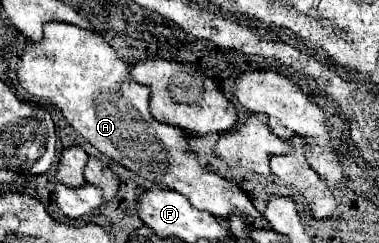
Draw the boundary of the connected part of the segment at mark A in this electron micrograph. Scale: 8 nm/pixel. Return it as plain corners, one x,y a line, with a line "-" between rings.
64,22
44,24
44,40
42,42
26,42
24,52
22,52
18,66
16,66
16,74
18,74
20,86
30,96
34,96
38,100
54,102
62,110
62,114
70,122
70,126
74,130
78,130
94,148
98,148
110,160
120,162
134,174
142,176
154,184
160,184
162,188
170,188
170,190
184,194
198,210
206,210
206,212
220,216
220,218
226,218
232,212
246,214
250,220
262,218
262,214
254,208
252,200
234,182
214,176
214,174
200,168
196,154
186,152
186,132
182,128
162,124
152,118
152,114
148,110
148,100
150,100
148,88
136,84
130,78
128,64
118,58
114,48
108,44
108,40
100,32
88,32
88,30
76,28
74,24
64,24

